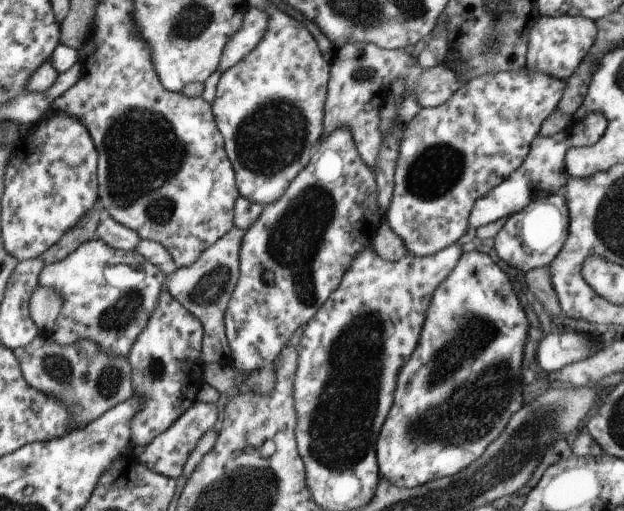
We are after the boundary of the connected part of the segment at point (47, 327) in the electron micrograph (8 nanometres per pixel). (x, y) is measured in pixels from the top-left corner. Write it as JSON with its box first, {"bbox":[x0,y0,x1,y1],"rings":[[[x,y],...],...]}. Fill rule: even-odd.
{"bbox":[29,286,63,331],"rings":[[[38,286],[32,293],[29,311],[40,331],[52,331],[63,305],[61,294],[53,288]]]}

